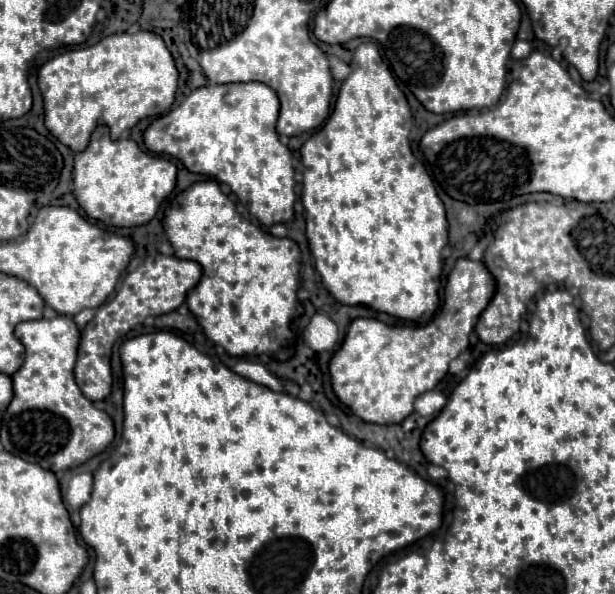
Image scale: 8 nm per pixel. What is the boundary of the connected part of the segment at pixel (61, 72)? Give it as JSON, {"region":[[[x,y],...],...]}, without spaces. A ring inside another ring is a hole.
{"region":[[[149,31],[109,35],[97,45],[71,49],[49,59],[37,73],[45,127],[75,153],[87,147],[89,135],[99,125],[107,125],[111,139],[117,141],[137,121],[161,115],[173,105],[177,77],[179,71],[163,39]]]}

